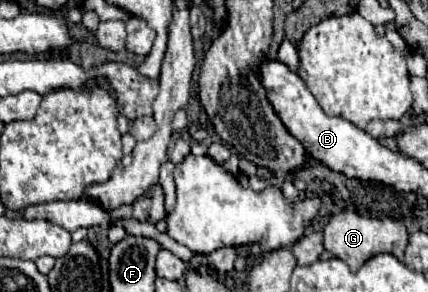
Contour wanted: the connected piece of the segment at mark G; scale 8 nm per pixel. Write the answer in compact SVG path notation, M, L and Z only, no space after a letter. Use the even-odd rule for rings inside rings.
M342 211L338 215L332 215L328 225L324 227L324 249L330 251L334 257L342 259L350 271L358 271L370 255L378 253L390 253L398 261L404 259L404 249L408 243L408 231L402 221L396 219L372 219L362 217L356 211Z

